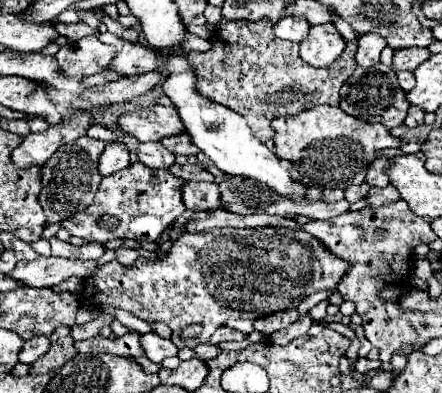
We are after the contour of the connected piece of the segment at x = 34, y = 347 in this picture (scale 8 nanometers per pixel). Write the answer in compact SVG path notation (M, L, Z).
M34 336L34 338L26 340L26 344L24 344L22 352L20 352L20 362L32 364L32 362L38 360L48 348L50 348L50 338L48 338L48 336Z

